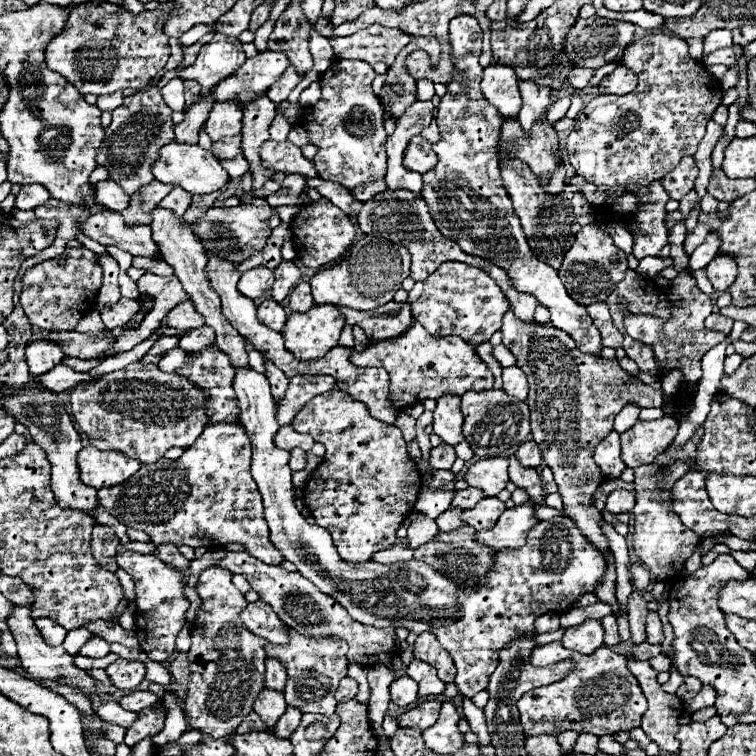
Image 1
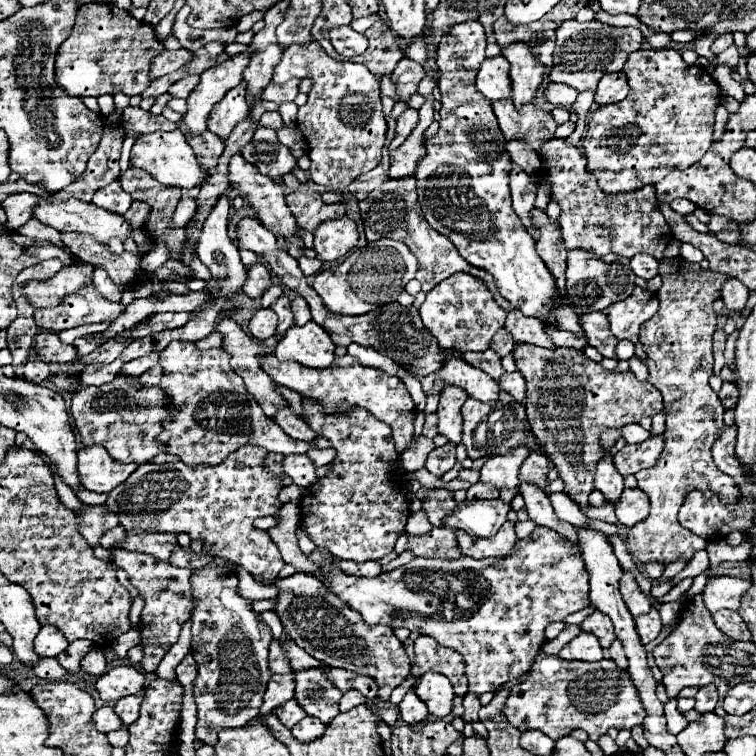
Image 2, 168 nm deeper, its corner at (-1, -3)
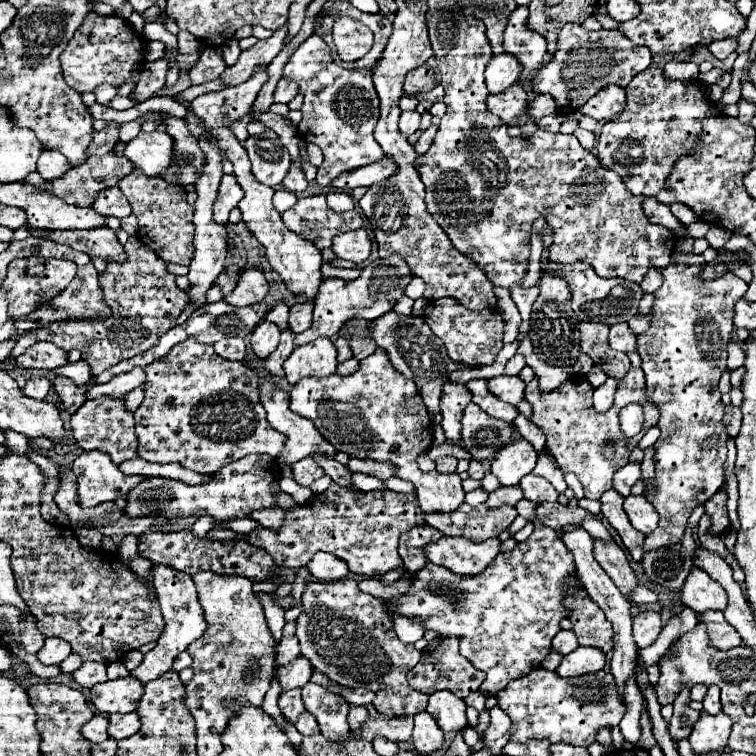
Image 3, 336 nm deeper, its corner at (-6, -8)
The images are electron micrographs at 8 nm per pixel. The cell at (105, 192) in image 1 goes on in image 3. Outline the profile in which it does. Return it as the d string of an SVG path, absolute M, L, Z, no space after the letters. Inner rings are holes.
M110 187L108 191L102 191L96 199L96 203L92 205L92 209L100 215L112 215L118 219L124 219L132 213L128 199L122 195L122 191L118 187Z

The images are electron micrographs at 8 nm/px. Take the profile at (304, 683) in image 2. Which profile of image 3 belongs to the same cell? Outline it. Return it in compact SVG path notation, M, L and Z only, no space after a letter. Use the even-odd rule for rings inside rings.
M308 681L302 687L302 699L304 699L304 707L320 723L322 735L328 741L342 743L350 737L350 727L346 721L350 705L340 695L326 691L324 687L318 687L316 683Z

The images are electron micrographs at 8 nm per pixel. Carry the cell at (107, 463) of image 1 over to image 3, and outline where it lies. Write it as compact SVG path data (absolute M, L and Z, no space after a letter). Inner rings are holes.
M102 451L82 453L74 461L72 471L76 475L78 503L82 507L96 507L104 501L116 501L142 481L138 475L126 477Z

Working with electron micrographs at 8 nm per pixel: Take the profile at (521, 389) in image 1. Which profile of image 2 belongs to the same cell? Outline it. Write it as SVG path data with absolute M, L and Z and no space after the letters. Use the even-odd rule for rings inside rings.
M515 370L515 372L505 372L505 374L499 378L499 386L501 386L501 390L509 392L517 402L523 402L523 400L525 400L523 374L519 374L517 370Z

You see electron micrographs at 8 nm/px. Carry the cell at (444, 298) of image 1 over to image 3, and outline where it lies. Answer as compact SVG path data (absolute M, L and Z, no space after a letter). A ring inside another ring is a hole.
M438 299L426 305L424 311L424 321L430 325L432 333L436 333L450 359L454 359L456 363L466 363L470 367L480 367L480 365L490 365L494 363L496 355L502 349L502 331L504 331L504 321L500 317L500 313L496 311L482 311L482 313L474 313L466 307L462 307L456 299Z

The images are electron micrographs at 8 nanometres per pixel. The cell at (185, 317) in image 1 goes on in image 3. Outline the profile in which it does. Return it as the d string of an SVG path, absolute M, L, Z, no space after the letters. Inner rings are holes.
M136 235L128 237L124 245L124 253L126 253L124 263L116 263L114 259L108 259L106 269L100 273L100 287L104 291L104 303L110 307L108 319L64 321L64 323L50 323L48 327L32 329L20 335L12 351L12 358L20 356L36 341L64 343L64 351L78 349L82 353L82 359L90 365L90 373L96 377L102 371L114 367L118 361L132 359L152 349L158 343L160 335L164 335L168 329L174 327L176 315L180 315L184 309L188 296L186 291L177 287L175 276L168 271L168 265L160 257L156 257L152 249L140 243Z

